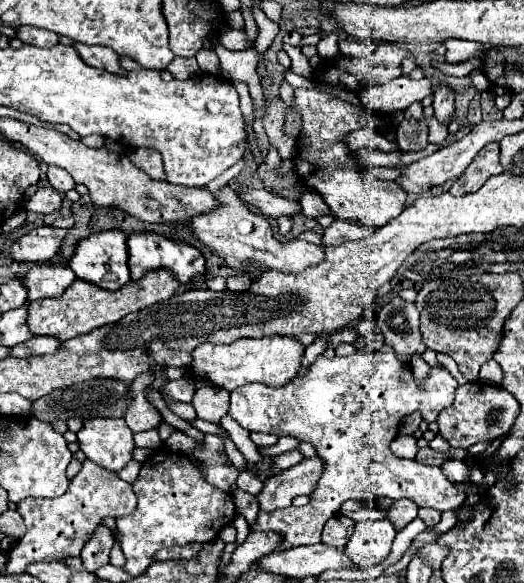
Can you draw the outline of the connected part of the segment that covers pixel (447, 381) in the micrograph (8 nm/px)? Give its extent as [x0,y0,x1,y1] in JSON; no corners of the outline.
[229,344,465,552]

